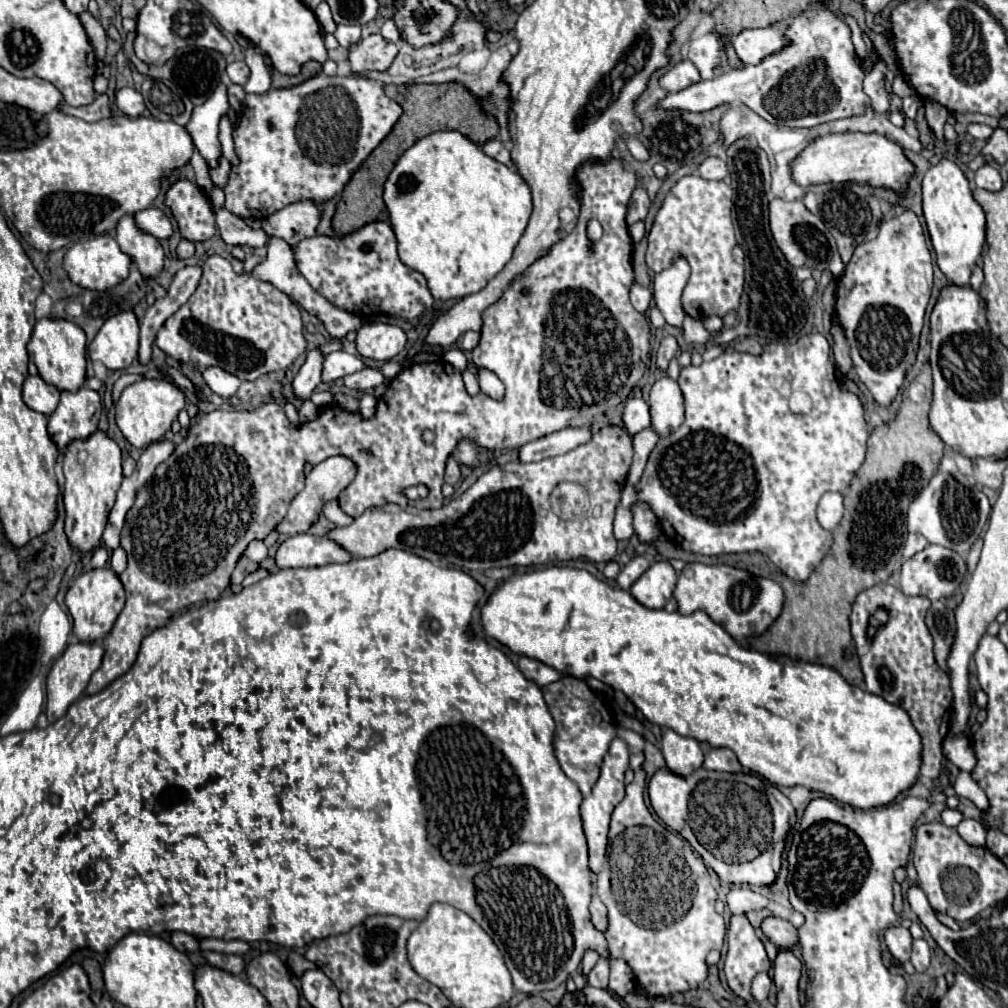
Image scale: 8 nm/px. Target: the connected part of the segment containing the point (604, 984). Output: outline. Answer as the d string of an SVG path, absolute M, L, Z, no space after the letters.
M600 958L596 962L596 966L590 970L588 974L588 984L596 986L596 988L608 988L608 960Z

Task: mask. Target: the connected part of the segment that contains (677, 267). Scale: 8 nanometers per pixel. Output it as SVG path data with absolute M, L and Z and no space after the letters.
M676 256L670 268L658 272L654 276L654 300L664 314L666 322L682 328L682 320L686 312L682 310L680 296L690 278L690 264L684 256Z

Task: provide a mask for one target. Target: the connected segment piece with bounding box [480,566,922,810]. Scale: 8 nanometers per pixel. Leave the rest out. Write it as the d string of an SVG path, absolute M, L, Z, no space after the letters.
M548 566L548 568L532 570L532 572L526 572L526 574L514 574L508 580L504 580L498 586L498 590L490 596L486 606L480 610L480 616L482 616L480 624L484 628L482 632L486 636L496 638L504 646L508 646L512 652L524 654L524 656L534 658L534 660L540 660L540 662L560 670L562 674L568 672L574 678L592 676L592 678L596 678L604 684L612 686L614 690L624 692L634 702L634 706L646 716L646 720L650 720L652 724L658 724L662 728L672 728L674 732L678 732L682 736L690 736L698 742L708 742L712 748L722 748L722 746L730 748L730 750L734 750L740 764L748 772L760 774L776 786L806 786L808 790L822 792L822 794L834 798L836 802L868 810L868 808L878 808L878 806L890 804L900 792L912 788L916 784L918 776L920 776L922 738L918 736L918 730L914 728L914 724L912 724L912 720L910 720L910 716L904 708L898 708L896 704L890 704L890 702L882 700L882 696L868 694L868 692L860 690L858 686L848 684L842 676L838 678L838 672L830 666L792 660L788 656L784 656L784 658L774 656L772 658L772 656L764 656L756 650L746 650L746 648L738 646L722 626L712 622L710 616L706 616L706 612L694 612L694 614L684 616L680 612L650 610L650 608L642 606L638 600L634 600L630 592L626 592L618 586L614 588L604 580L594 578L586 570L576 570L576 568L568 568L568 566Z

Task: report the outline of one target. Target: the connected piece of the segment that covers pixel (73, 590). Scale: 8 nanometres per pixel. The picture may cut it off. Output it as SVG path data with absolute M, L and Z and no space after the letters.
M96 568L78 576L66 592L64 604L72 616L72 632L80 642L100 642L114 626L120 610L124 608L124 588L120 578L110 568Z

